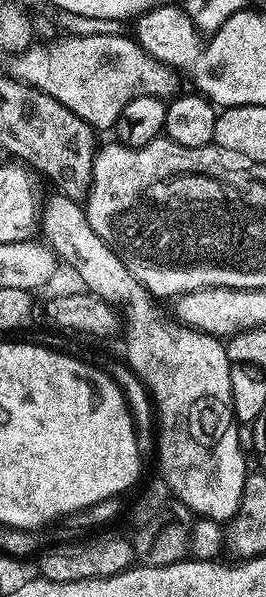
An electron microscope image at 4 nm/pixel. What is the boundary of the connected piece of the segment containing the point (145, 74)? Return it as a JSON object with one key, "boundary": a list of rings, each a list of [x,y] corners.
{"boundary":[[[96,34],[95,36],[67,35],[61,43],[58,42],[50,48],[31,47],[30,51],[17,57],[17,79],[27,83],[31,88],[39,88],[44,94],[56,98],[72,114],[76,114],[84,122],[88,122],[95,130],[113,129],[114,123],[120,118],[120,110],[132,102],[132,98],[160,98],[169,101],[179,95],[178,76],[170,69],[171,65],[164,60],[158,60],[152,54],[148,54],[137,39],[130,36],[109,36],[108,34]]]}

